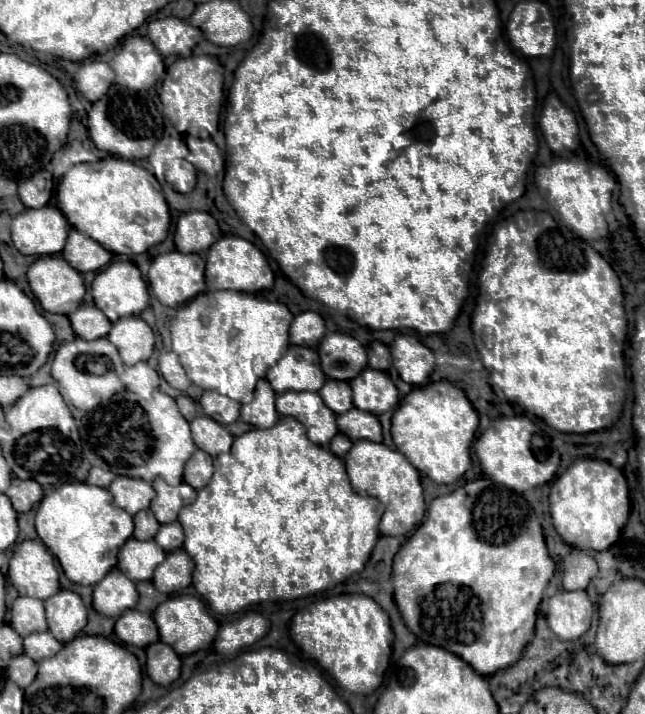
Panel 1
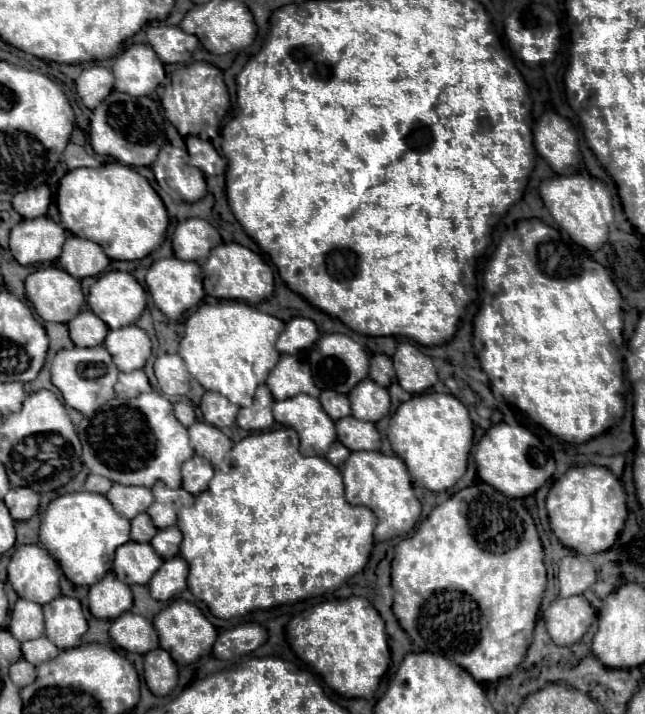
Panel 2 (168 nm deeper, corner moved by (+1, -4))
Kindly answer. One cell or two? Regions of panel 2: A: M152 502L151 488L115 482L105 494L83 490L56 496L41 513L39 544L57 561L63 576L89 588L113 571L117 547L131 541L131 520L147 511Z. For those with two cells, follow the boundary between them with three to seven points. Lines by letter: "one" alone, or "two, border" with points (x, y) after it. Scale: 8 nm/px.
A: two, border (105, 494), (109, 503), (130, 520)

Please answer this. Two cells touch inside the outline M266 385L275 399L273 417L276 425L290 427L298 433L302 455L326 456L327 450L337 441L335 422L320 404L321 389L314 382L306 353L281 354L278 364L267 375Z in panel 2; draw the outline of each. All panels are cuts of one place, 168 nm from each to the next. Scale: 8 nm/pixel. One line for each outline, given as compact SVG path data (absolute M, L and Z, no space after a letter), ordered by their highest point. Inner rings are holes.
M306 353L281 354L278 364L267 375L266 385L277 401L299 394L319 398L321 393L314 382Z
M299 394L283 401L275 400L273 405L273 417L276 425L294 429L299 435L301 453L305 456L326 456L327 450L337 441L335 422L326 414L320 404L319 398L310 395Z

